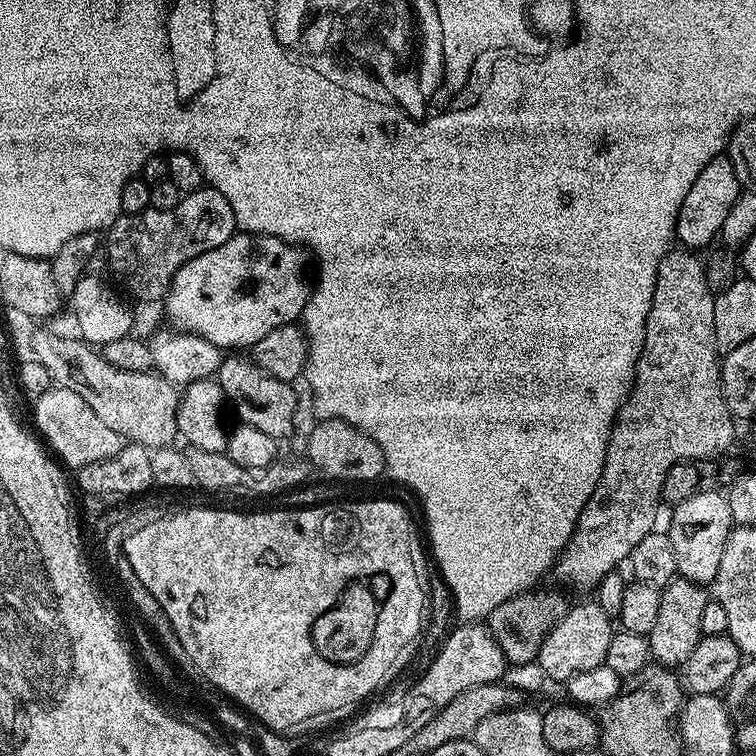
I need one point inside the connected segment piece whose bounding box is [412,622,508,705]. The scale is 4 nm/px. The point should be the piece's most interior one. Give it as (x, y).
(469, 656)

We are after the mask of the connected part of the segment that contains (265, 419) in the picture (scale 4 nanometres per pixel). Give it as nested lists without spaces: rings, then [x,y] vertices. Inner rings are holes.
[[[228,354],[221,359],[220,369],[216,371],[215,379],[219,380],[222,390],[224,391],[224,399],[236,411],[236,420],[242,424],[254,426],[257,430],[263,430],[265,434],[270,434],[270,438],[274,438],[277,442],[284,442],[284,439],[291,434],[296,428],[296,392],[291,383],[287,380],[279,380],[270,374],[266,374],[257,368],[251,359],[245,358],[240,354]]]

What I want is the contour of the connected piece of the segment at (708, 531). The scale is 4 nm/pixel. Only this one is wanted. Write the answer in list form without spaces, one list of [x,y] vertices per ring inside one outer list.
[[[698,490],[686,502],[677,504],[670,521],[668,537],[674,550],[674,562],[679,579],[711,586],[716,580],[718,566],[722,566],[722,550],[733,530],[727,495],[723,491]]]

